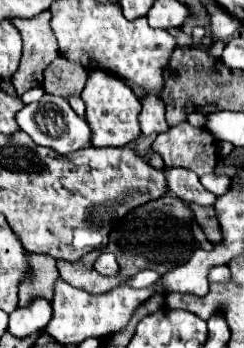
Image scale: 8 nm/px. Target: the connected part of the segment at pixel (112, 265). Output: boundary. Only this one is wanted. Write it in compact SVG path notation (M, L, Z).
M101 253L99 259L95 261L95 269L97 269L101 275L117 275L119 265L117 265L117 261L115 261L115 255L113 255L113 253Z

